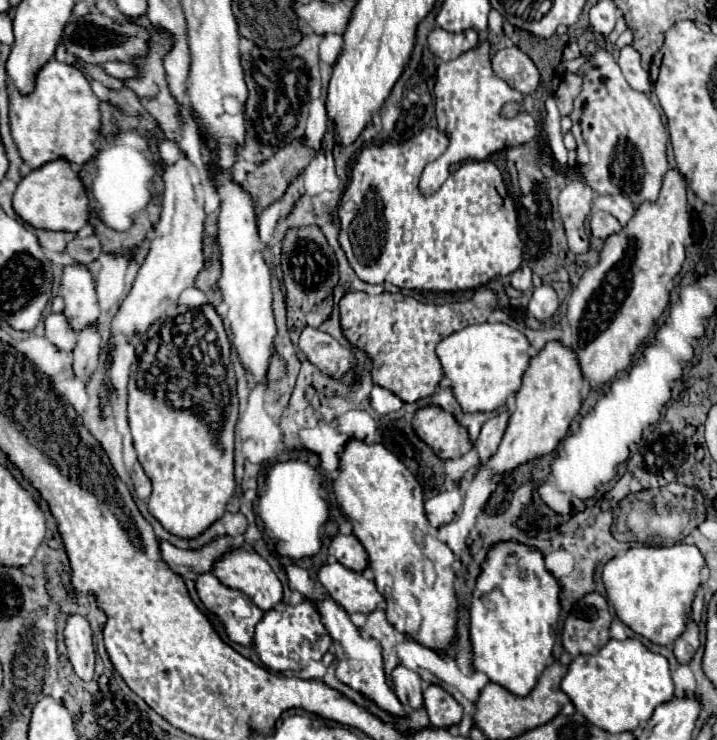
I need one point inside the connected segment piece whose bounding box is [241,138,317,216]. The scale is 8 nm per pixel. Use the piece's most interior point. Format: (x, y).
(267, 184)

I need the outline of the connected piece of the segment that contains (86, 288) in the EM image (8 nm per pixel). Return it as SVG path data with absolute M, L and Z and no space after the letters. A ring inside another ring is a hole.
M67 264L59 296L65 300L65 318L75 332L99 324L95 280L87 268L79 264Z

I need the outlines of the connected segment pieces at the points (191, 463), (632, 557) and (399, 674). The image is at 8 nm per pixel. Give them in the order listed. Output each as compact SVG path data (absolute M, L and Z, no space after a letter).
M203 304L199 308L177 308L165 320L155 322L135 354L137 360L131 366L129 378L129 428L137 458L153 484L147 508L167 532L191 540L225 514L225 506L235 492L233 430L237 422L237 394L231 344L215 308Z
M693 544L635 546L623 556L611 558L603 568L603 584L621 622L653 644L669 646L685 630L691 602L701 586L701 552Z
M397 666L391 672L391 680L393 680L393 690L397 698L405 708L415 710L423 706L423 688L421 688L421 678L417 672L405 666Z

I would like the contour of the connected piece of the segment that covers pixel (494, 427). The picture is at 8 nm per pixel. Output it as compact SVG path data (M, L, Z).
M501 412L501 414L497 414L495 418L491 418L483 424L481 434L475 442L481 464L485 464L497 452L497 446L499 446L503 434L505 434L505 428L507 428L507 420L509 420L509 414Z

